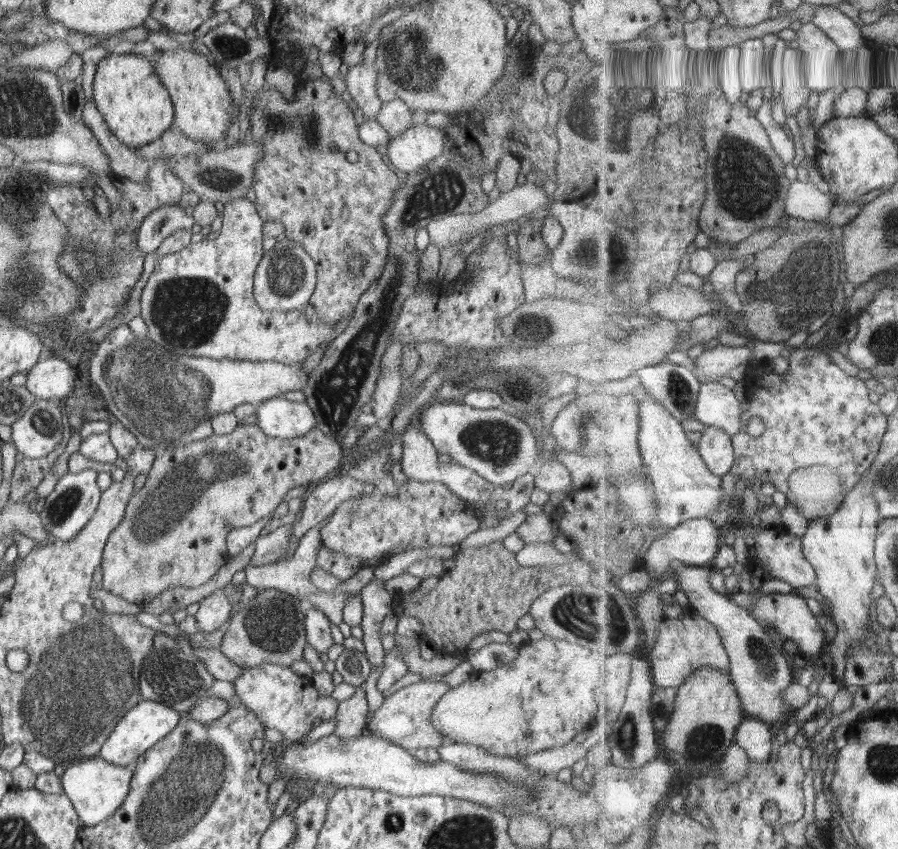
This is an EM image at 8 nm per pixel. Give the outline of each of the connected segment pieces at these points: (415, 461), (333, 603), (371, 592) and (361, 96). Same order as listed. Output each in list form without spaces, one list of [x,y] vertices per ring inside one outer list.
[[[410,427],[404,430],[399,436],[403,444],[403,459],[401,466],[407,478],[420,482],[443,483],[452,493],[455,493],[461,500],[469,504],[486,503],[496,488],[482,478],[476,471],[458,465],[456,462],[442,463],[438,459],[439,453],[432,441],[425,436],[420,428]]]
[[[322,520],[316,526],[307,530],[299,540],[298,546],[291,557],[284,559],[280,564],[268,563],[260,566],[248,564],[245,566],[245,582],[254,586],[260,592],[263,590],[275,589],[276,591],[284,591],[290,595],[297,596],[309,606],[313,606],[322,611],[332,624],[339,625],[343,622],[343,610],[346,600],[344,598],[328,598],[328,592],[320,592],[311,581],[310,573],[317,567],[317,552],[322,543],[321,530],[326,525],[327,520]]]
[[[374,577],[361,592],[363,602],[363,619],[361,622],[364,631],[362,640],[366,648],[366,656],[372,668],[379,668],[382,672],[385,657],[384,646],[380,636],[382,620],[391,612],[394,595],[384,588],[385,580],[382,577]]]
[[[376,63],[350,66],[345,80],[347,84],[345,97],[358,103],[365,118],[376,119],[384,103],[376,93],[376,84],[378,84],[376,81],[378,80]]]

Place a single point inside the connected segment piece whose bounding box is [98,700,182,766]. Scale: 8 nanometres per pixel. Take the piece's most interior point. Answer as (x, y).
(147, 723)

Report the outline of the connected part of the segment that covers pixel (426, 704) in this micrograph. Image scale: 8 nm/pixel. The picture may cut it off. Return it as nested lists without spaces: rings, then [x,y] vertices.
[[[429,678],[400,688],[396,692],[387,695],[382,705],[375,712],[370,710],[366,733],[391,740],[394,744],[408,751],[438,749],[446,742],[443,734],[433,727],[431,714],[438,700],[449,690],[448,683],[434,681]]]

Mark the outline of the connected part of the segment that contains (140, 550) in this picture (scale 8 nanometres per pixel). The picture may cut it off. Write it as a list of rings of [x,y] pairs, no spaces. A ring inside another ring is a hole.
[[[238,424],[231,434],[208,436],[204,440],[195,440],[194,443],[188,443],[186,446],[163,447],[158,449],[155,456],[155,462],[147,473],[147,482],[140,492],[130,498],[126,507],[126,512],[120,524],[110,533],[106,546],[103,550],[101,567],[102,567],[102,586],[110,594],[121,596],[124,600],[137,604],[148,604],[154,600],[163,590],[172,587],[196,588],[205,582],[208,582],[221,566],[230,558],[227,549],[227,536],[234,529],[252,526],[256,521],[269,518],[276,510],[277,506],[284,500],[288,492],[297,486],[312,484],[325,480],[327,477],[337,473],[338,468],[346,460],[348,449],[342,449],[340,441],[325,436],[317,427],[306,434],[291,439],[277,439],[268,437],[262,433],[258,424],[254,426],[243,426]]]

